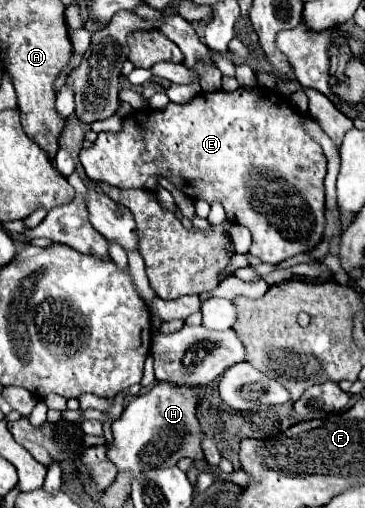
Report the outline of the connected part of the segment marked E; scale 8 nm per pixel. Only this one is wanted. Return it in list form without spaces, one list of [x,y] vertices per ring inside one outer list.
[[[242,87],[236,89],[234,93],[226,93],[226,91],[214,91],[214,93],[202,93],[196,95],[196,99],[192,99],[192,103],[168,103],[166,109],[162,111],[134,111],[134,115],[124,119],[124,129],[120,133],[98,133],[98,139],[94,141],[94,145],[90,149],[82,149],[80,153],[80,163],[86,169],[86,175],[98,183],[108,183],[120,189],[154,189],[156,187],[156,175],[162,177],[170,177],[170,181],[182,191],[186,193],[190,199],[204,199],[208,203],[222,203],[226,209],[226,215],[230,221],[236,221],[244,227],[250,229],[252,233],[252,249],[250,253],[260,257],[264,263],[282,263],[298,253],[308,253],[312,251],[324,237],[324,229],[326,229],[326,217],[324,217],[324,177],[326,177],[326,157],[322,153],[322,147],[304,131],[302,127],[302,117],[296,113],[296,109],[288,107],[284,99],[278,97],[276,91],[270,91],[266,87],[258,87],[256,91],[244,91]]]

